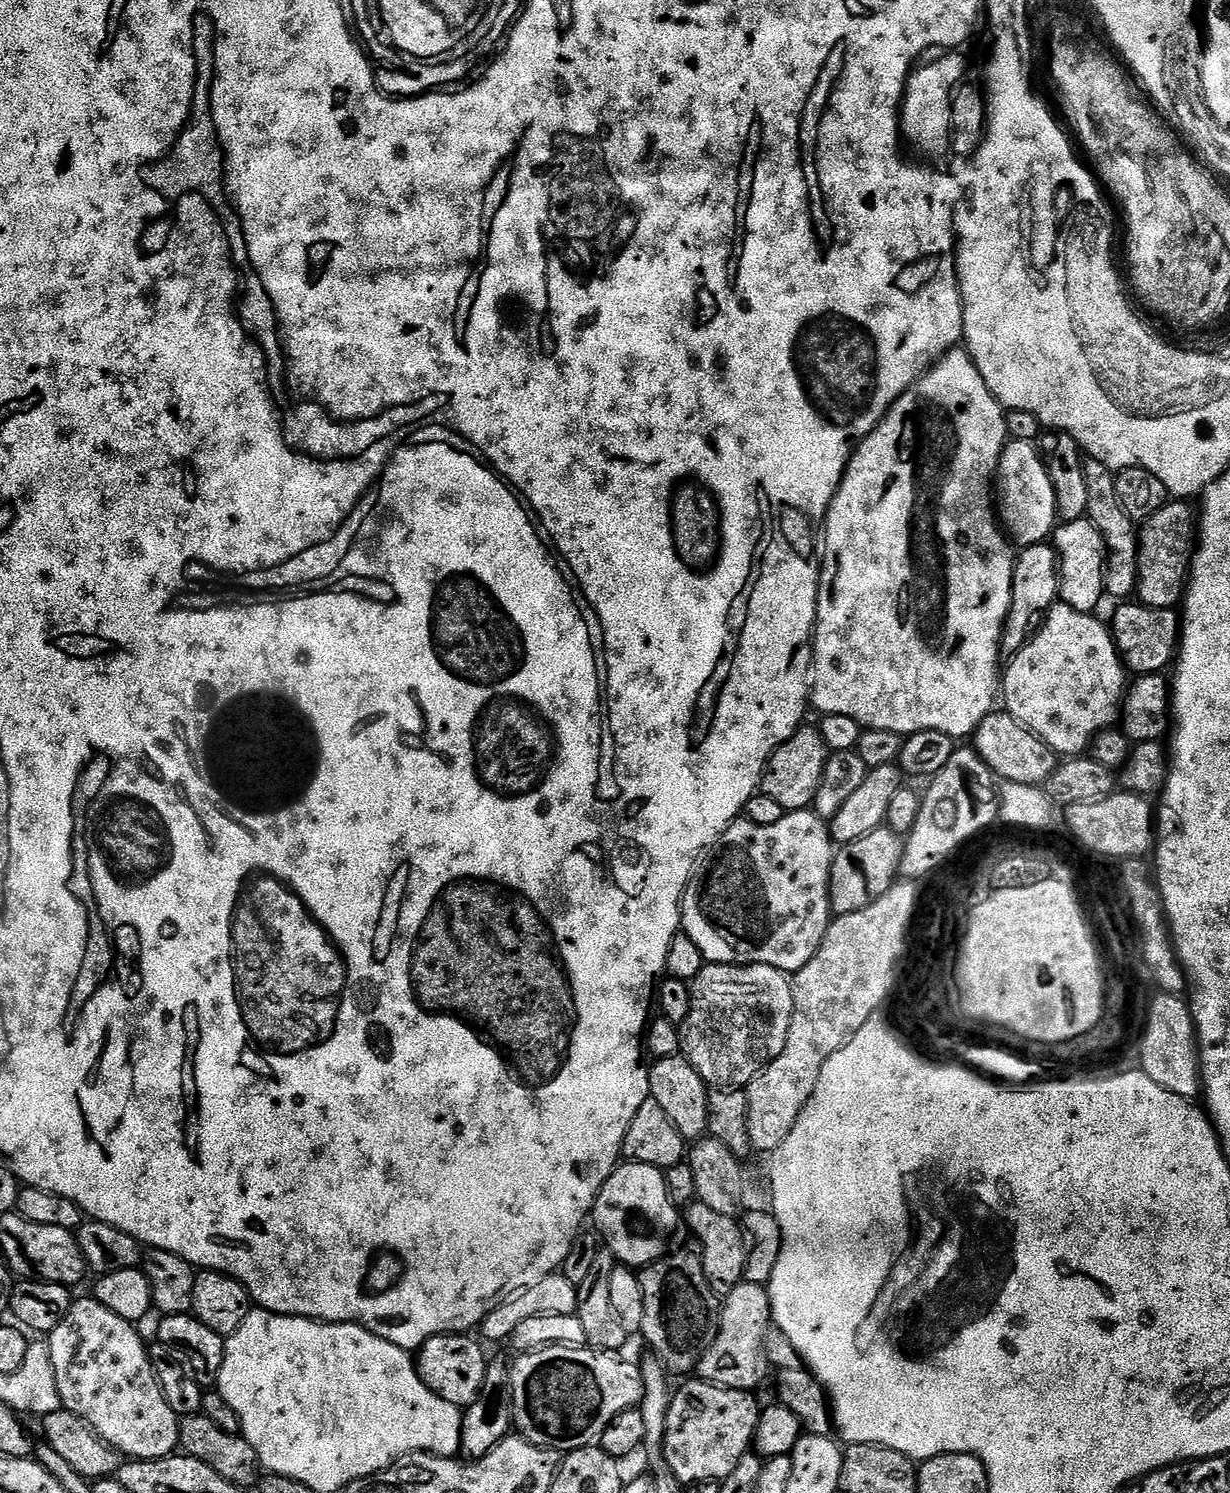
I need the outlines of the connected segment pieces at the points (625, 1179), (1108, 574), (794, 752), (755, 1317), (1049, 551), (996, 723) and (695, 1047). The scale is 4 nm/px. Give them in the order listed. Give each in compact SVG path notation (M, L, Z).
M631 1162L621 1163L612 1171L596 1195L596 1207L590 1216L593 1221L596 1219L595 1231L607 1251L621 1265L633 1270L643 1270L668 1255L676 1231L682 1228L682 1212L670 1198L664 1172L654 1166Z
M1089 459L1085 463L1086 484L1090 490L1087 519L1092 521L1104 539L1106 549L1106 567L1104 570L1104 590L1109 597L1113 596L1116 602L1124 602L1128 596L1137 591L1140 583L1140 534L1137 521L1122 510L1122 502L1118 502L1118 486L1116 472L1102 462Z
M802 726L768 759L764 776L760 780L760 792L774 798L784 807L785 812L803 812L811 809L816 803L818 786L822 786L822 774L826 770L829 758L826 738L822 738L819 727Z
M742 1283L730 1290L730 1294L722 1300L718 1331L700 1360L699 1379L743 1392L756 1390L767 1378L768 1372L770 1376L766 1348L770 1343L772 1327L772 1307L765 1285Z
M1048 542L1021 547L1016 558L1010 610L1004 623L1004 637L1000 640L1001 657L1017 656L1020 649L1028 643L1034 625L1059 600L1060 555L1057 554L1055 547Z
M993 710L974 733L976 753L990 766L997 781L1010 783L1028 783L1032 785L1047 785L1058 767L1057 753L1052 751L1045 740L1040 740L1022 722L1013 718L1007 710Z
M705 963L704 969L690 981L692 993L690 994L690 1014L686 1014L686 1022L679 1025L680 1052L702 1074L702 1078L716 1090L744 1090L760 1071L763 1070L786 1046L786 1038L790 1034L790 1022L794 1014L794 998L792 997L792 982L785 973L779 972L774 966L765 964L710 964Z

